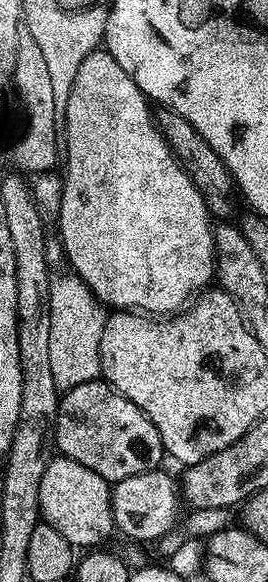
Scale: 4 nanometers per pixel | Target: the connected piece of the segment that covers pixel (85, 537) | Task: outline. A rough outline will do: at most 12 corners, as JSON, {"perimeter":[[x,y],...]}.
{"perimeter":[[64,456],[39,480],[41,518],[75,548],[114,533],[110,483]]}

